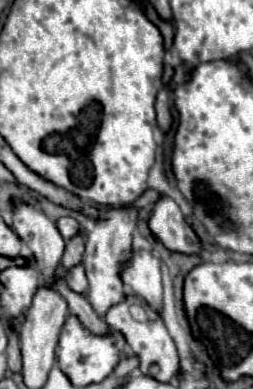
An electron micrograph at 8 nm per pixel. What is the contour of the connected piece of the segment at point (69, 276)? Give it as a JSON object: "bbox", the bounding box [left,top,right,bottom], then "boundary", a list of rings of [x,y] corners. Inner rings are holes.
{"bbox":[64,264,88,296],"boundary":[[[80,264],[80,266],[74,266],[72,270],[68,270],[66,276],[64,276],[64,280],[66,280],[66,284],[68,284],[70,290],[74,290],[74,292],[78,292],[78,294],[84,296],[86,288],[88,288],[88,280],[84,278],[84,268],[82,268],[82,264]]]}

